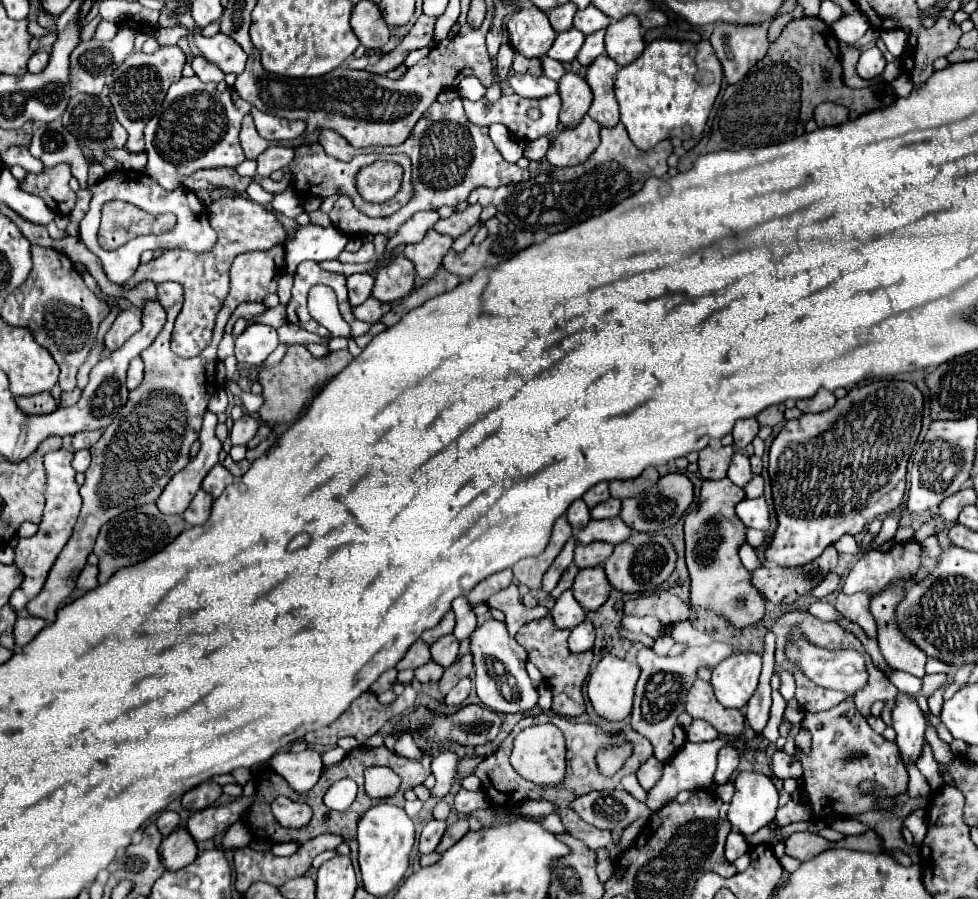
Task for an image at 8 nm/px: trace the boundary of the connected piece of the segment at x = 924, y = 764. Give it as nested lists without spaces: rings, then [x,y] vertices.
[[[926,740],[924,741],[922,754],[918,759],[916,766],[921,774],[927,779],[932,790],[936,791],[944,785],[943,778],[939,771],[939,764],[934,759],[932,749]]]

